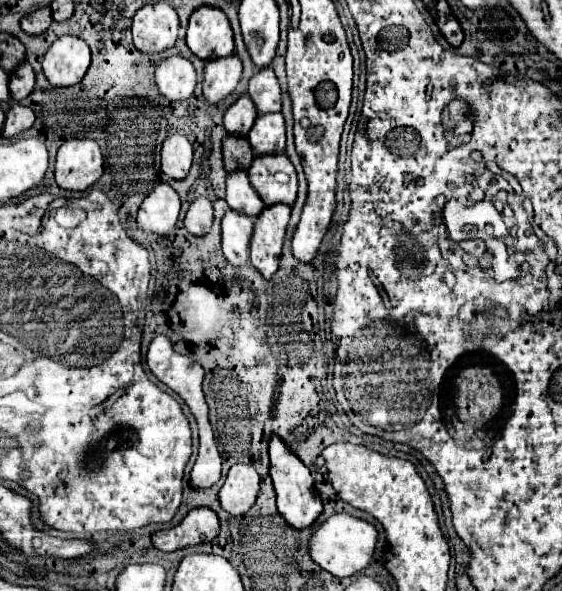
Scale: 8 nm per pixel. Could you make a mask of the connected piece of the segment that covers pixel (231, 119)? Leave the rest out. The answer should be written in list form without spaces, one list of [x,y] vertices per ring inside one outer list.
[[[243,95],[225,111],[225,129],[229,135],[247,137],[255,119],[257,119],[257,109],[253,101],[247,95]]]

